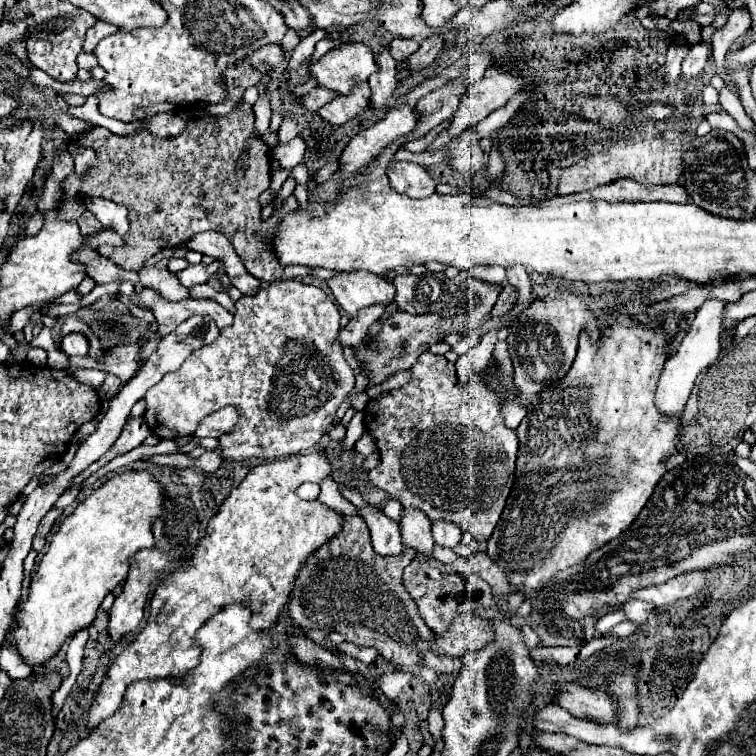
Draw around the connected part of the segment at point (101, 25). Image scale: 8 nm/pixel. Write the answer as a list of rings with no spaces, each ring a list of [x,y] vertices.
[[[96,22],[88,32],[86,32],[86,40],[84,40],[84,52],[92,52],[94,48],[96,48],[96,44],[102,40],[102,38],[106,38],[106,36],[110,36],[112,32],[116,32],[118,28],[116,26],[110,26],[110,24],[106,24],[106,22]]]

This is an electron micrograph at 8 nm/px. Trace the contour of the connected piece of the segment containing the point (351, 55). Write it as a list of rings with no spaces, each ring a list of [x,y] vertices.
[[[356,42],[326,52],[312,64],[312,74],[318,78],[318,86],[326,86],[338,94],[352,94],[354,86],[368,82],[376,68],[376,54],[370,46]]]

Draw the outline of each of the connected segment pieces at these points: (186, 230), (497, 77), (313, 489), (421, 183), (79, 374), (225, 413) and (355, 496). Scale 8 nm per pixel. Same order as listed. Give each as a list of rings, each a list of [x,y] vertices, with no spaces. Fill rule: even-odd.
[[[238,104],[236,112],[222,118],[204,118],[190,122],[176,138],[158,138],[150,132],[136,132],[130,136],[116,136],[102,126],[94,126],[78,142],[92,146],[98,152],[98,164],[84,180],[70,174],[64,180],[64,198],[70,196],[100,196],[128,208],[130,232],[124,238],[126,246],[116,248],[110,260],[124,270],[138,272],[152,254],[162,248],[184,244],[190,236],[214,230],[224,234],[236,254],[242,258],[246,270],[264,282],[274,280],[302,280],[310,276],[308,266],[280,266],[274,258],[272,238],[278,222],[290,212],[296,212],[294,196],[286,198],[280,212],[274,212],[266,222],[260,218],[258,196],[270,186],[270,154],[260,140],[250,150],[250,166],[244,172],[234,168],[246,138],[254,130],[254,112],[250,104]]]
[[[496,66],[488,68],[486,74],[484,74],[484,78],[482,78],[480,82],[476,82],[476,84],[462,96],[460,108],[458,108],[458,112],[454,114],[454,118],[452,118],[452,122],[450,122],[450,128],[446,128],[444,132],[440,132],[440,136],[428,146],[428,152],[434,152],[434,150],[440,150],[440,148],[448,146],[448,142],[452,142],[454,138],[458,138],[458,134],[464,132],[468,126],[476,126],[476,124],[478,124],[480,120],[484,120],[490,112],[494,112],[496,108],[504,106],[524,84],[526,84],[524,80],[512,76],[510,72],[504,72],[502,68],[496,68]]]
[[[302,484],[300,488],[298,488],[298,496],[300,498],[304,498],[304,500],[316,500],[318,498],[318,490],[320,490],[320,486],[318,484]]]
[[[396,162],[388,178],[396,192],[410,198],[428,198],[436,192],[436,180],[428,174],[426,168],[414,162]]]
[[[77,369],[72,372],[75,380],[99,389],[105,380],[105,373],[97,369]]]
[[[224,406],[222,410],[204,418],[194,434],[220,438],[220,434],[228,434],[228,430],[232,430],[238,420],[240,420],[240,412],[236,410],[236,406]]]
[[[339,485],[339,491],[344,498],[353,503],[358,508],[369,505],[369,503],[363,499],[356,488],[347,488],[343,485]]]

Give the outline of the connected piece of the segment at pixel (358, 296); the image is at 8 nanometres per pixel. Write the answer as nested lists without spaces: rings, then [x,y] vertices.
[[[342,272],[336,278],[328,280],[328,286],[336,302],[348,312],[350,318],[356,318],[358,310],[368,306],[388,306],[394,302],[396,288],[384,278],[370,272]]]

